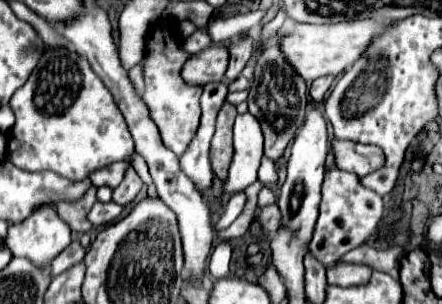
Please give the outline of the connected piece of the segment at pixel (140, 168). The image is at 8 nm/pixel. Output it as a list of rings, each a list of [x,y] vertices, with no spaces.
[[[133,154],[133,168],[135,168],[135,172],[141,176],[141,180],[147,184],[147,194],[149,194],[149,196],[157,196],[155,186],[153,186],[153,180],[151,180],[149,170],[147,170],[147,164],[145,164],[145,160],[143,160],[139,154]]]

